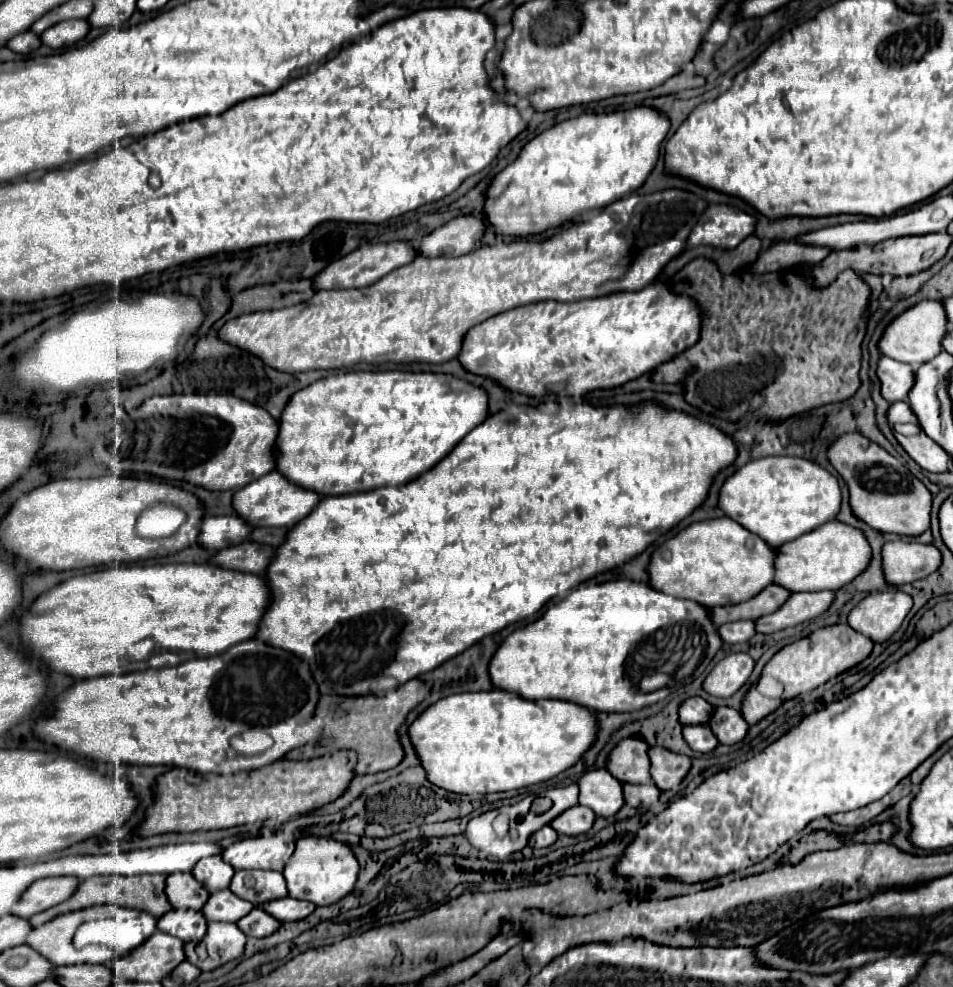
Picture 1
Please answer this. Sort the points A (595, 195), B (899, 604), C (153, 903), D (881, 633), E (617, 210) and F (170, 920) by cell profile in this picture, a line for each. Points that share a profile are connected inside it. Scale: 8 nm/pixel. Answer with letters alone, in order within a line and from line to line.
A
B D
C
E
F

